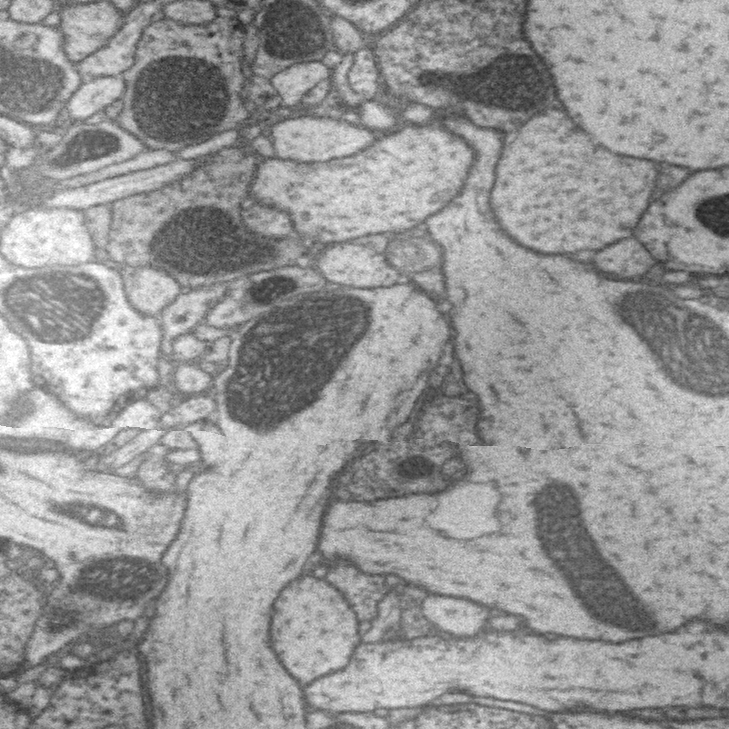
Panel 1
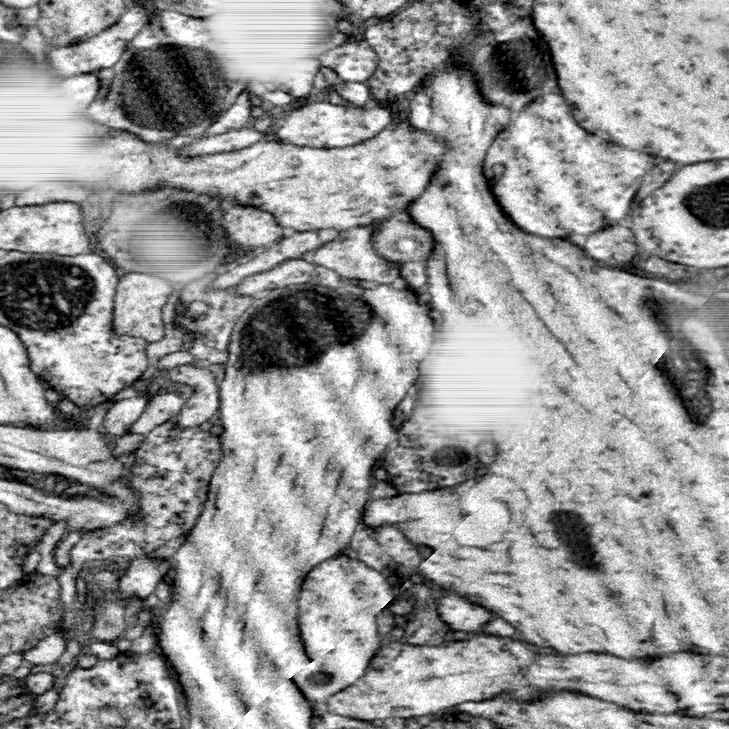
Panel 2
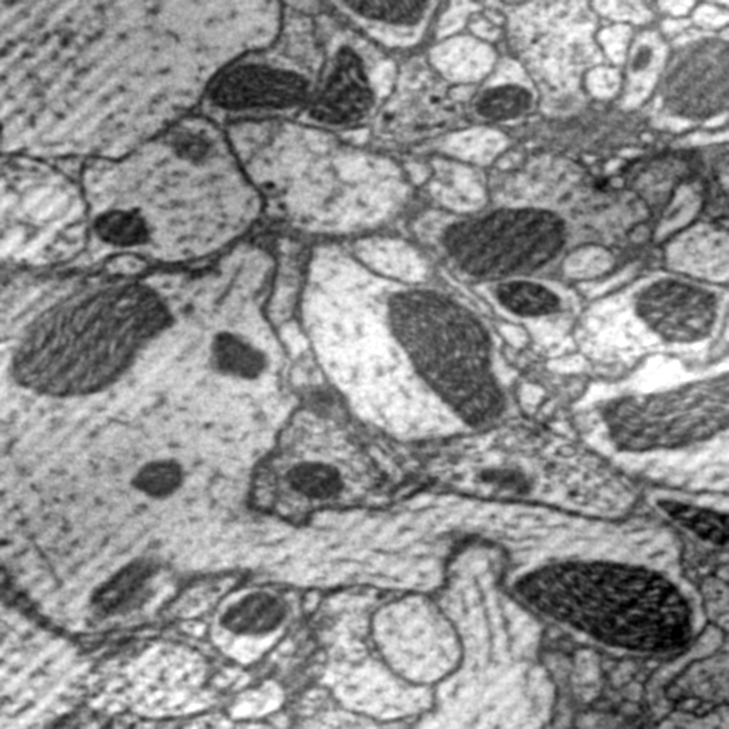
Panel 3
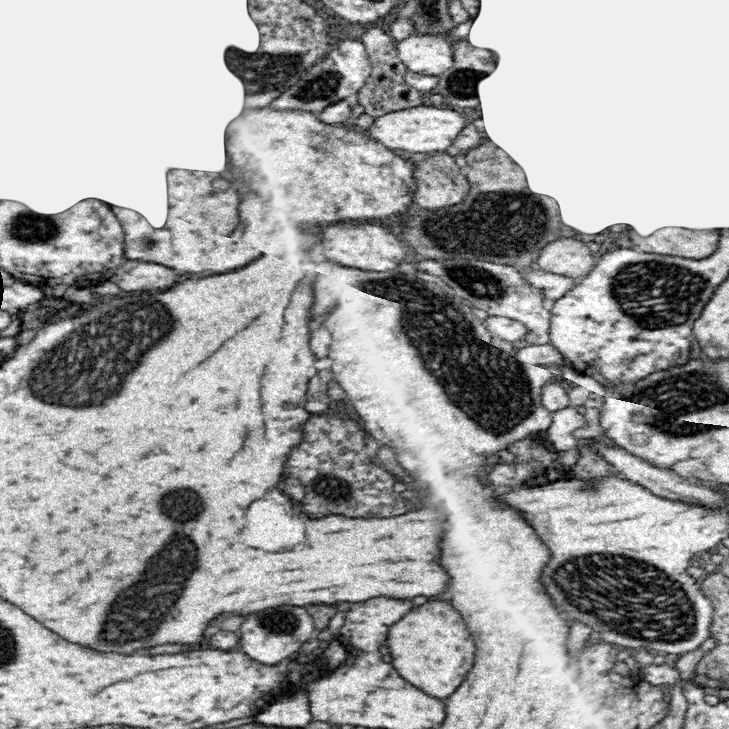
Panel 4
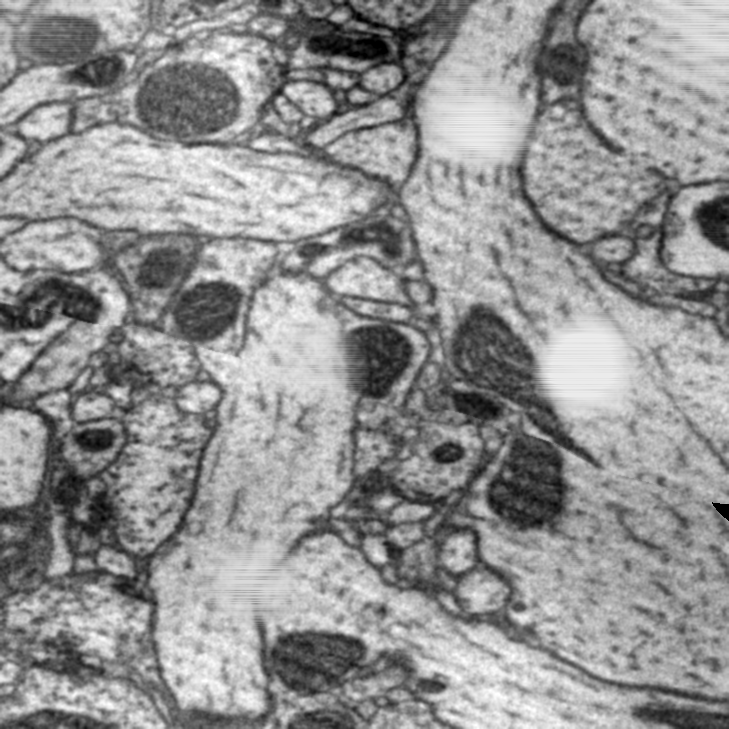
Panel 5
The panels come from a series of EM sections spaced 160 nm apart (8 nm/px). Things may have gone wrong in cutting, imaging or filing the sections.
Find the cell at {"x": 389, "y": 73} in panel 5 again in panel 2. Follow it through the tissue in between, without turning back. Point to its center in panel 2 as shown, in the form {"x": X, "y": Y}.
{"x": 354, "y": 62}

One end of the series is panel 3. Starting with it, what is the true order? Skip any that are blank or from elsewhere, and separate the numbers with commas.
3, 4, 1, 2, 5

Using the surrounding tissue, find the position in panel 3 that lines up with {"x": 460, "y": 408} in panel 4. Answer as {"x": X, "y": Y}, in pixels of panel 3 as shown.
{"x": 445, "y": 410}

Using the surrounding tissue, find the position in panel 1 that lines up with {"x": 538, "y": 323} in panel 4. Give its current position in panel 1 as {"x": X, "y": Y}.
{"x": 182, "y": 339}

